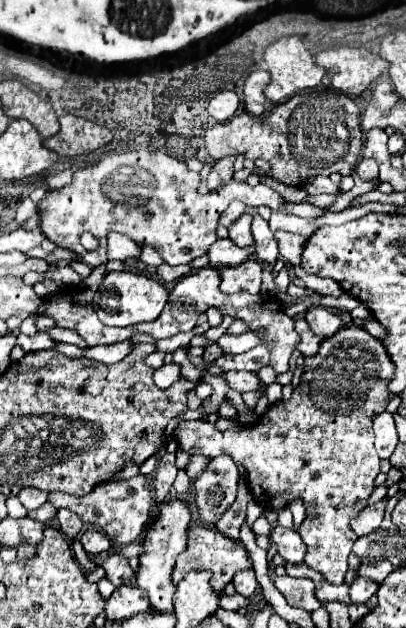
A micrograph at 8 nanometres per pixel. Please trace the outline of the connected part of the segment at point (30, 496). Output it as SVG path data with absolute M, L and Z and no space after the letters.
M24 487L24 491L20 491L18 499L22 501L22 505L24 505L28 511L34 511L34 509L38 509L42 503L46 503L48 493L46 493L46 491L40 491L40 489L36 489L36 487Z

